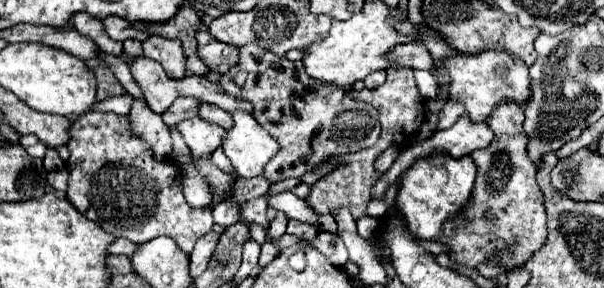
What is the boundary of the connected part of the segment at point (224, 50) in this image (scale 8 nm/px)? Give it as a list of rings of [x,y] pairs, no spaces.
[[[201,22],[197,28],[197,54],[207,64],[211,72],[223,74],[231,66],[237,64],[237,48],[213,40],[207,26]]]

